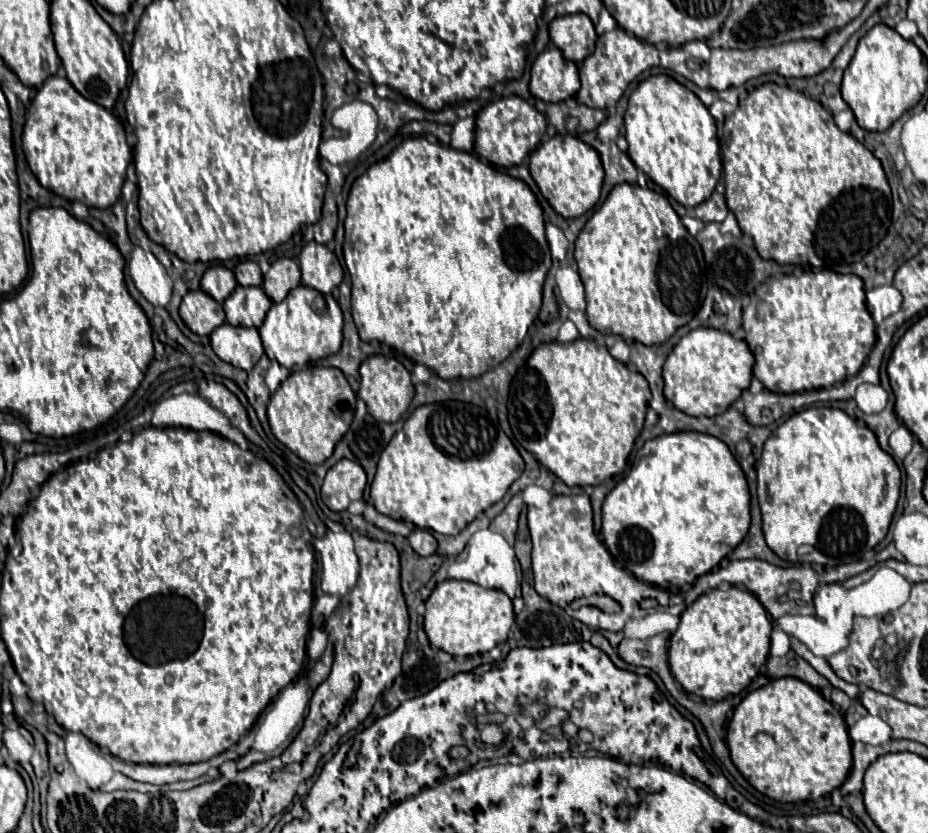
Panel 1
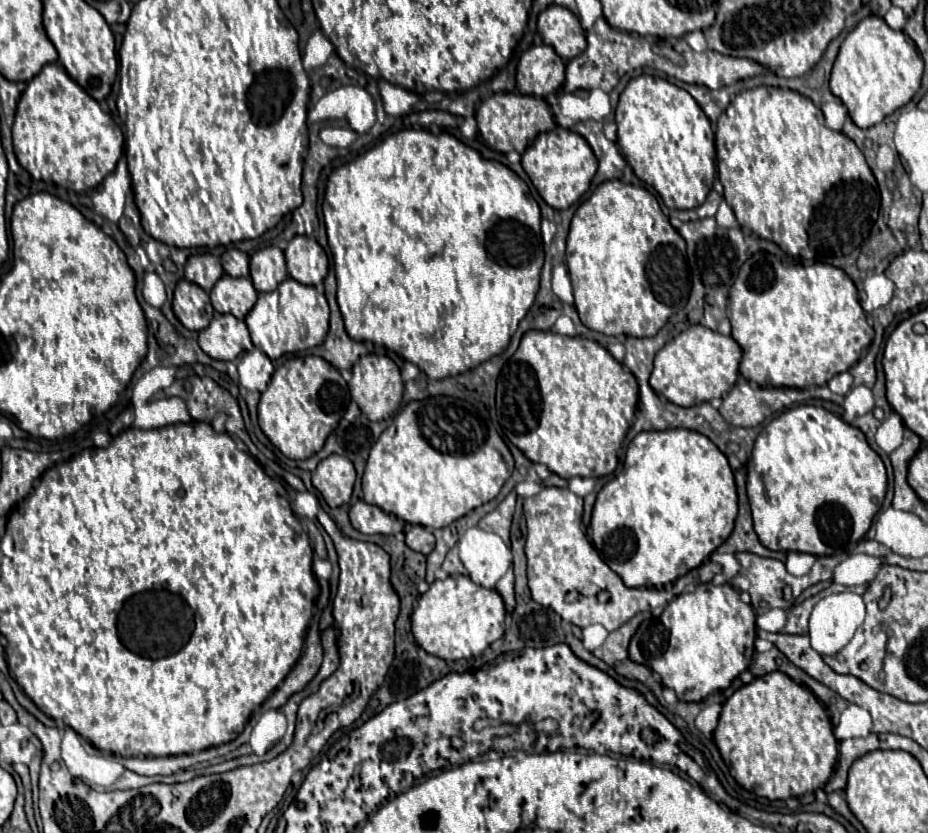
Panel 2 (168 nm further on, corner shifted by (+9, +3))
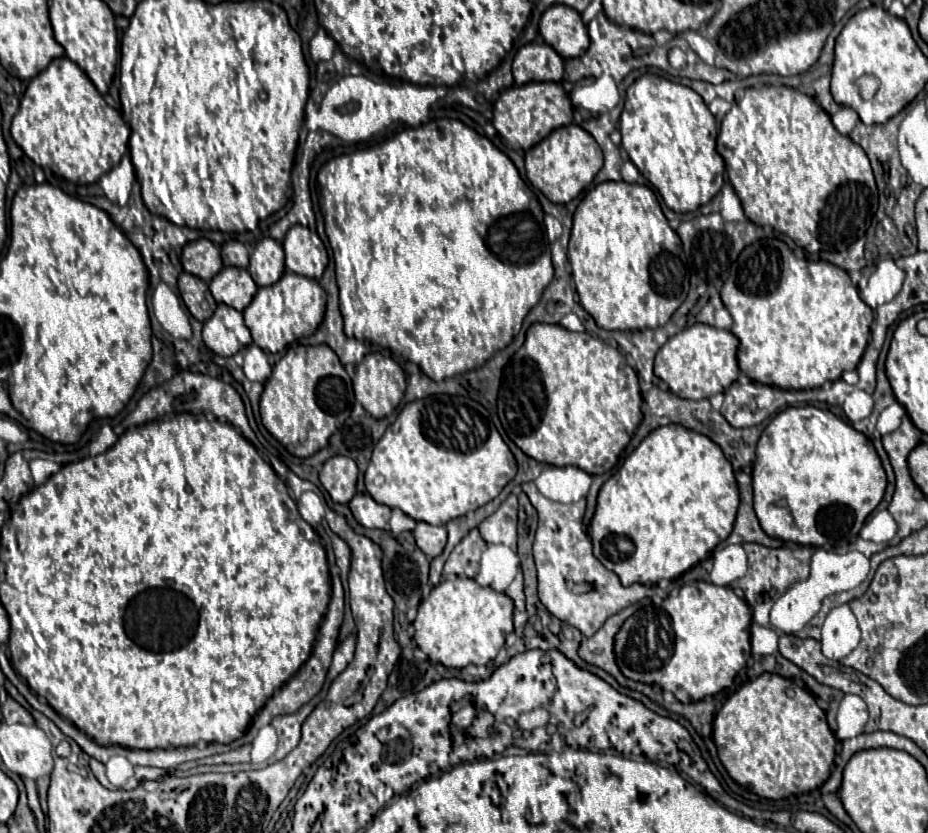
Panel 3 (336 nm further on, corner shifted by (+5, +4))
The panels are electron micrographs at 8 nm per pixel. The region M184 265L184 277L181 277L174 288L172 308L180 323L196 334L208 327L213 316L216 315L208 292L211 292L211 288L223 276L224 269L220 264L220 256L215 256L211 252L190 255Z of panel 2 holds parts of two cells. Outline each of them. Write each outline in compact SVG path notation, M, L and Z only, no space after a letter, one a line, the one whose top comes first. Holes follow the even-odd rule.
M211 252L190 255L184 265L184 279L208 292L211 292L211 288L224 274L220 256L215 256Z
M184 277L176 283L172 300L173 312L186 329L195 334L209 326L216 315L208 291L187 281Z

